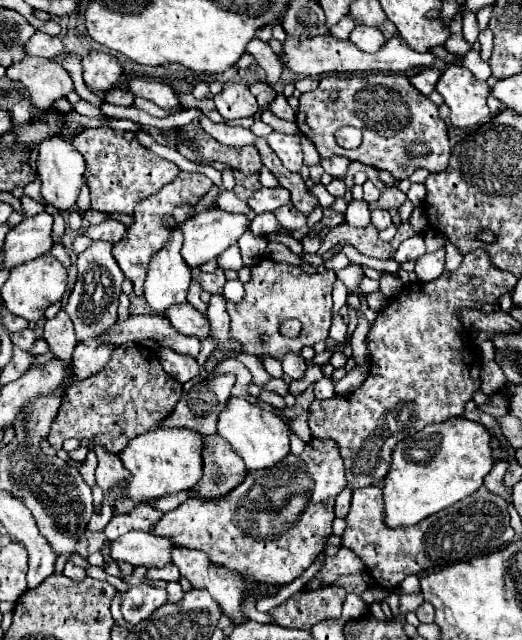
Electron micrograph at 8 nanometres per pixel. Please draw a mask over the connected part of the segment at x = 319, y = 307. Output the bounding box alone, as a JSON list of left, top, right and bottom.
[226,258,336,360]

